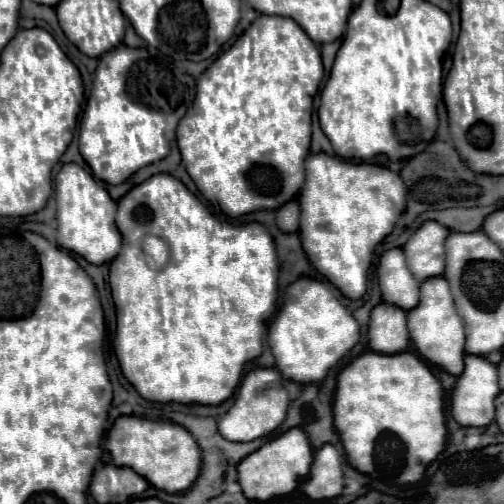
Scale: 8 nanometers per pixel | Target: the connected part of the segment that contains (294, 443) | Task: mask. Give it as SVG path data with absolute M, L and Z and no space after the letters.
M293 427L275 437L273 441L267 441L263 447L253 451L245 459L241 459L241 463L237 465L239 485L247 499L257 499L257 501L267 501L275 495L291 493L309 473L311 459L313 459L313 449L309 445L307 435L303 433L301 427Z

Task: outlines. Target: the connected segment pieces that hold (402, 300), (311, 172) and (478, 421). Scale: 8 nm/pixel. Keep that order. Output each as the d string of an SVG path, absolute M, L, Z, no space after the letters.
M389 249L381 255L377 267L379 289L385 303L397 305L405 311L419 303L419 281L413 281L411 271L405 265L403 249Z
M323 151L305 159L305 175L305 185L299 193L303 249L315 269L345 297L359 299L367 289L367 269L375 245L391 233L405 209L407 189L403 179L387 167L347 163Z
M465 355L465 369L459 375L451 393L451 413L455 421L463 427L485 427L495 419L495 397L499 395L497 367L487 363L483 357Z

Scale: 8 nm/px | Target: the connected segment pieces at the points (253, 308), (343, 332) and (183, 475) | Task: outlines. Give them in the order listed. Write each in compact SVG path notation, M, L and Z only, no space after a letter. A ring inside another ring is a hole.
M159 173L159 175L149 177L147 181L139 183L137 187L133 187L127 195L123 195L119 199L119 203L117 203L117 227L119 227L119 233L123 235L123 239L125 239L123 249L113 261L106 264L109 265L109 285L111 285L113 301L115 301L115 307L117 307L117 337L114 340L114 351L117 359L119 359L119 365L121 365L121 371L123 371L125 379L137 389L137 393L143 399L149 399L149 401L203 403L203 405L223 403L225 399L229 399L233 395L235 387L239 385L243 365L261 355L261 349L263 349L262 334L267 323L275 315L279 261L277 261L277 251L275 251L275 243L273 243L271 235L265 233L259 223L235 225L211 213L197 199L197 195L193 195L177 177L173 177L169 173ZM145 235L155 235L155 237L159 237L167 243L167 247L171 251L171 259L163 269L149 269L149 265L145 263L145 257L143 257L143 251L141 251L141 241L139 241Z
M299 277L297 281L293 281L287 291L285 291L285 303L281 307L281 311L277 313L275 321L269 327L269 335L267 335L269 347L275 355L275 363L277 369L281 371L281 375L285 379L297 381L297 383L313 383L313 381L321 381L325 379L327 371L349 351L357 345L359 341L359 325L355 321L355 317L351 315L351 311L347 307L343 307L339 303L339 299L331 293L329 285L311 277Z
M119 417L107 435L105 449L117 467L131 467L157 489L179 493L193 485L201 467L201 451L193 435L171 421L149 421L145 417Z

